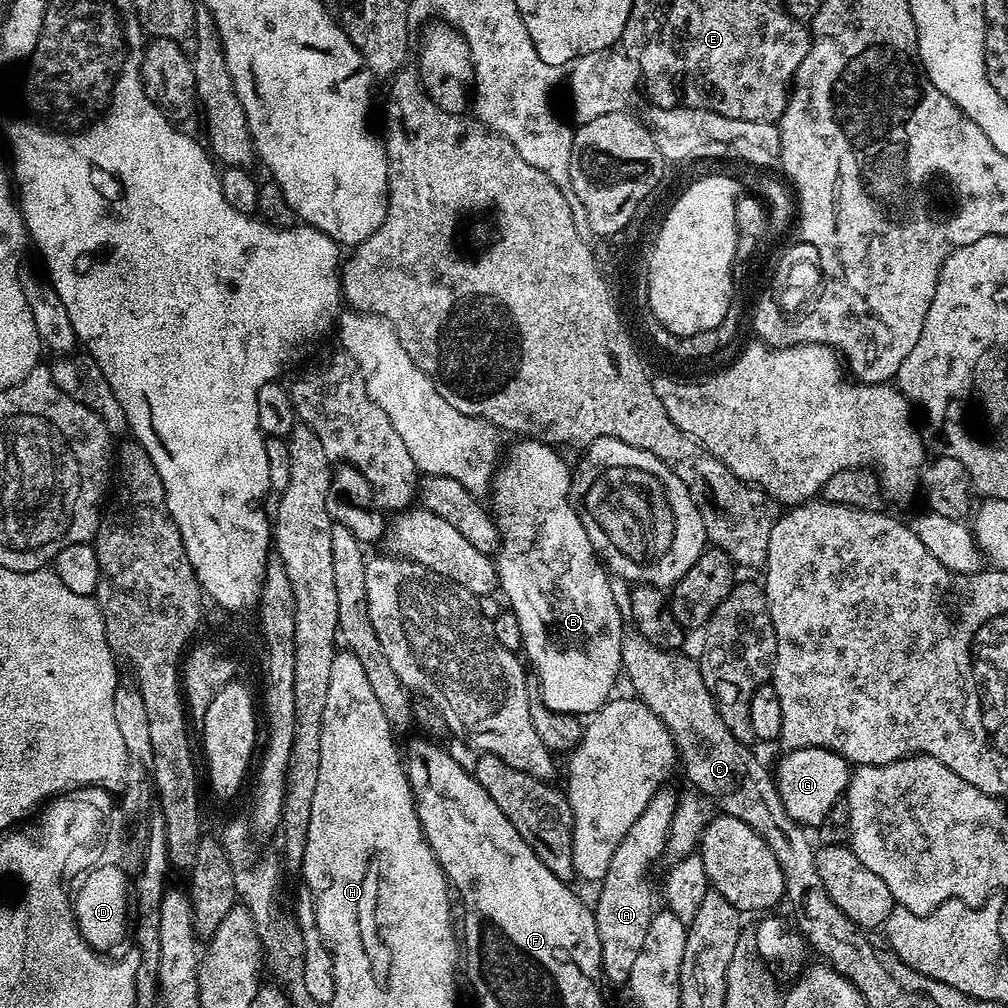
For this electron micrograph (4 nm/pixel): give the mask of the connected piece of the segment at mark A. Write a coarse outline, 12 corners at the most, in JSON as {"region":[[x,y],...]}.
{"region":[[656,791],[614,850],[594,915],[607,983],[627,985],[654,915],[678,792]]}

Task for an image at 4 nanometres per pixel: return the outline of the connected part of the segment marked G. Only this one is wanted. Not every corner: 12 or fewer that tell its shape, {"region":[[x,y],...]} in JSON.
{"region":[[793,748],[774,768],[782,806],[818,826],[848,791],[849,761]]}

